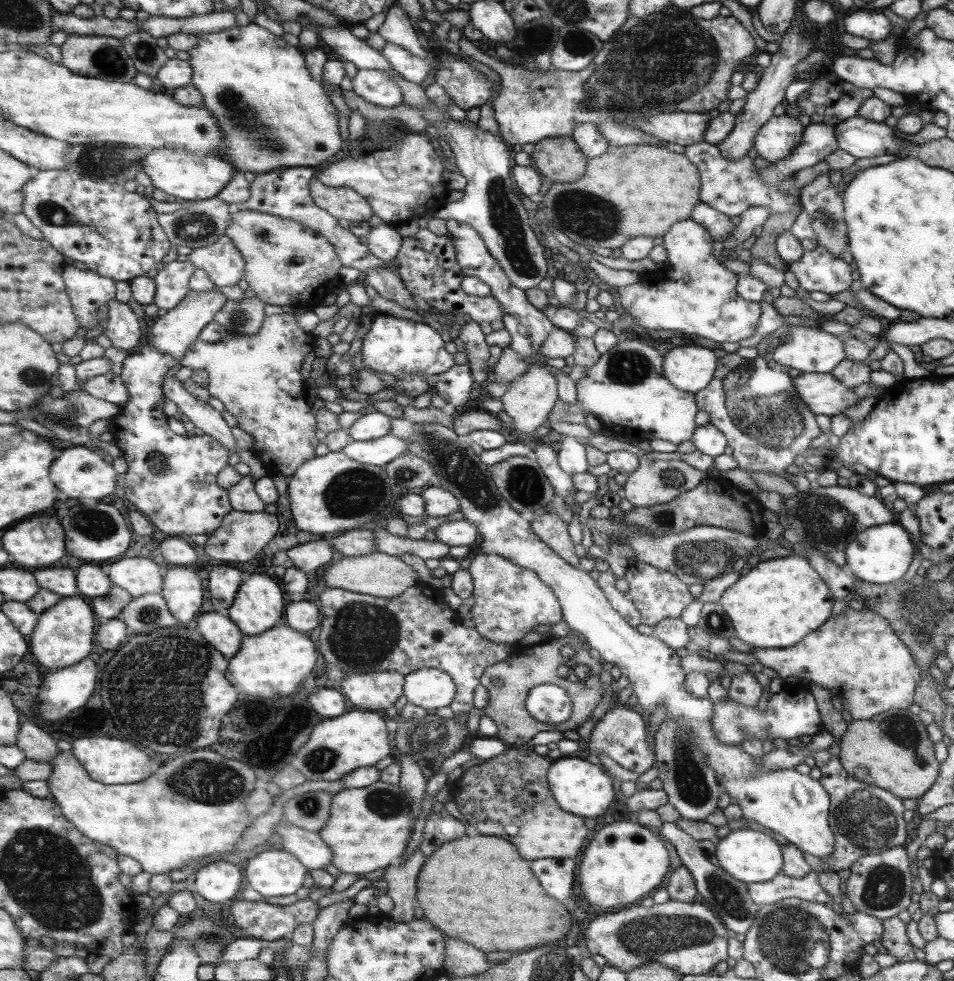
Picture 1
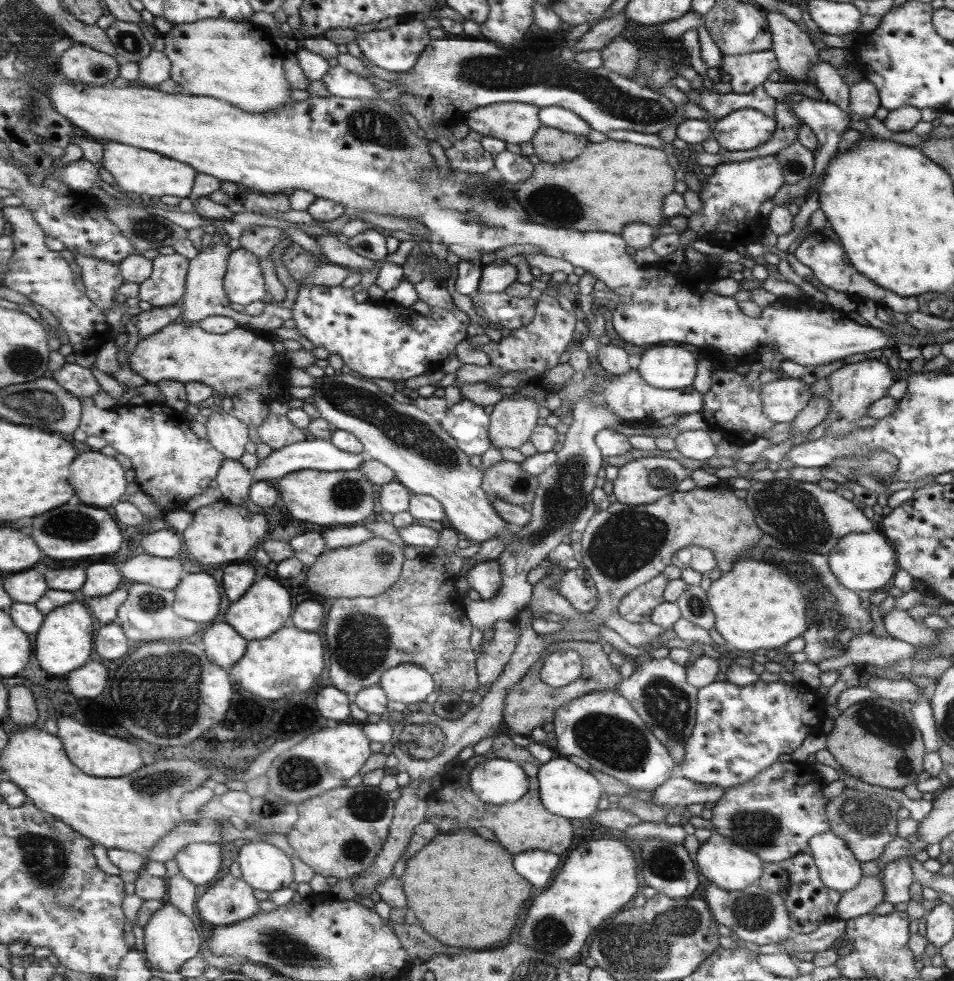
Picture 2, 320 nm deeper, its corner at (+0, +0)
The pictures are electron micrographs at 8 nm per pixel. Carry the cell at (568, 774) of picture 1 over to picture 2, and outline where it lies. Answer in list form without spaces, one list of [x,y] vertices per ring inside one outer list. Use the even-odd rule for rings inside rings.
[[[556,756],[542,764],[538,768],[538,796],[541,799],[547,813],[563,817],[567,820],[588,820],[591,814],[595,814],[597,798],[601,796],[601,786],[597,780],[589,774],[589,771],[577,768],[575,764],[567,762],[566,757]]]

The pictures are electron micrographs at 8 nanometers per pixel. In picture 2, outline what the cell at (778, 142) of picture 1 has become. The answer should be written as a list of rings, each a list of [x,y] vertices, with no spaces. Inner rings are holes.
[[[743,108],[717,120],[711,138],[726,151],[751,151],[774,135],[776,128],[774,117]]]

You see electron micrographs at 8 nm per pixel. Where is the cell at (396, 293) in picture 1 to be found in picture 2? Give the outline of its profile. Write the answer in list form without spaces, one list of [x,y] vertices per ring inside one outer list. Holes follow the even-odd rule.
[[[321,235],[315,237],[320,246],[320,252],[327,258],[326,261],[351,269],[352,271],[371,270],[375,268],[377,260],[369,260],[349,248],[348,243],[338,240],[336,235]]]

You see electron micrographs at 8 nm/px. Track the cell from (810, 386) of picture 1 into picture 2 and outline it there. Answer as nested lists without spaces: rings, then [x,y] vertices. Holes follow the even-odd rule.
[[[781,376],[761,384],[762,412],[775,424],[791,422],[812,398],[810,384]]]

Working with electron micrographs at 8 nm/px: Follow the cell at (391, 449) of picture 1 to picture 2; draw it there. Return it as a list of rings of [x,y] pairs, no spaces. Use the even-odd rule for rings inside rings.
[[[312,437],[312,440],[302,440],[301,442],[290,444],[288,447],[281,450],[271,450],[266,456],[260,457],[258,466],[254,470],[254,479],[257,482],[265,480],[277,480],[288,474],[302,470],[317,470],[323,472],[339,472],[343,470],[357,470],[362,468],[365,460],[369,459],[364,452],[362,454],[351,454],[337,448],[332,443],[332,439],[317,439]]]

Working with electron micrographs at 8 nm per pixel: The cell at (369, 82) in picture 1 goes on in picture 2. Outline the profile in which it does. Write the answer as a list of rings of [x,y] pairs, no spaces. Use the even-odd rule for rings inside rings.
[[[340,65],[331,68],[322,82],[325,83],[331,95],[340,98],[359,100],[379,98],[379,93],[375,92],[375,88],[369,80],[359,74],[349,72],[347,68]]]

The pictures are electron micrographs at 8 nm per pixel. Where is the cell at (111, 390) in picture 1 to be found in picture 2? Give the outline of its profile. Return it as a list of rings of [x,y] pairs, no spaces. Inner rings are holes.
[[[65,362],[60,369],[53,372],[53,378],[65,390],[79,398],[95,396],[101,390],[93,372],[89,368],[84,368],[76,363]]]

